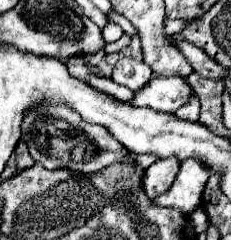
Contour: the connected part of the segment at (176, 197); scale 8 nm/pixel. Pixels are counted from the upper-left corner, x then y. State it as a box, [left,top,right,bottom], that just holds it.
[154,157,212,215]

